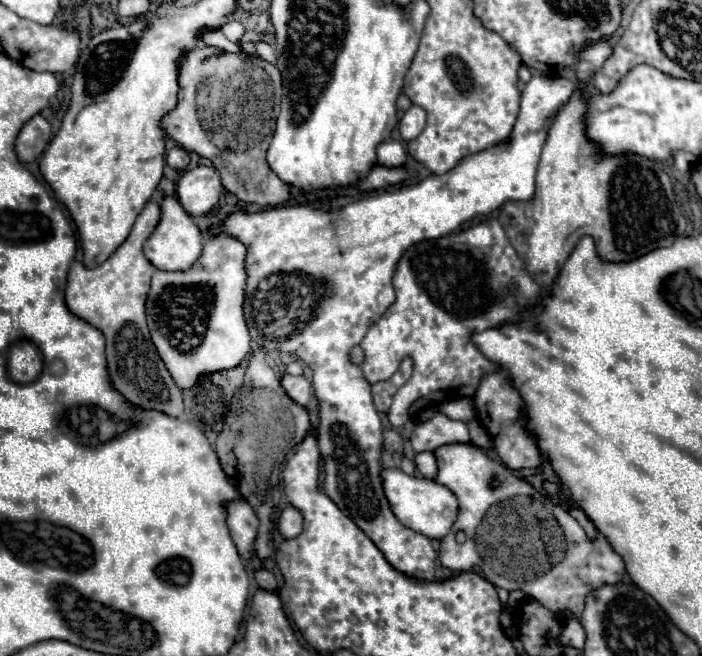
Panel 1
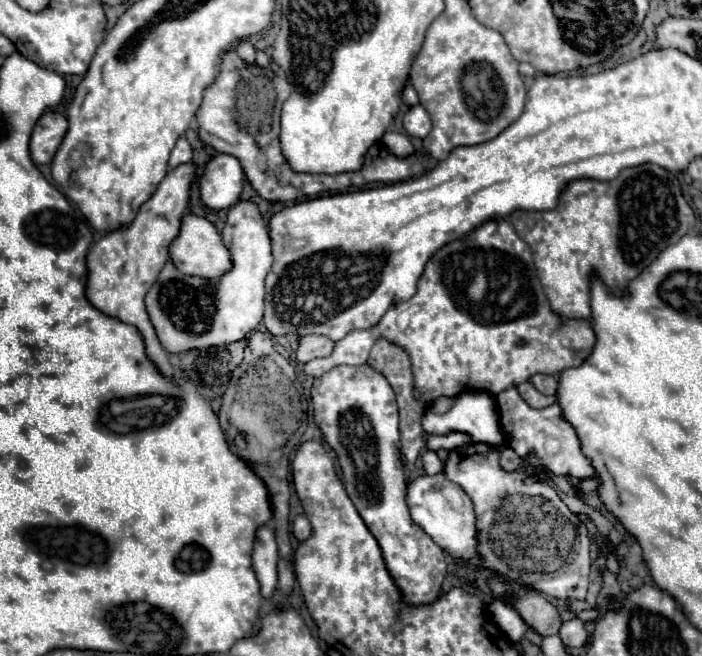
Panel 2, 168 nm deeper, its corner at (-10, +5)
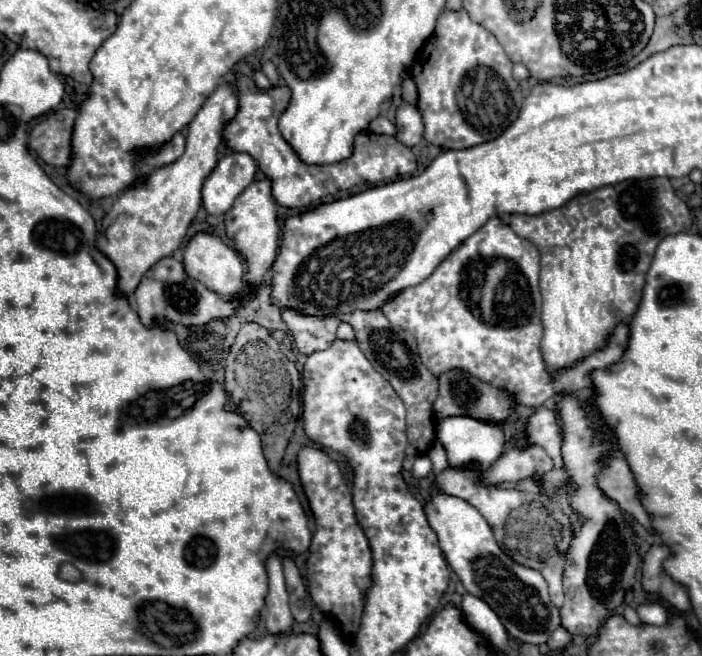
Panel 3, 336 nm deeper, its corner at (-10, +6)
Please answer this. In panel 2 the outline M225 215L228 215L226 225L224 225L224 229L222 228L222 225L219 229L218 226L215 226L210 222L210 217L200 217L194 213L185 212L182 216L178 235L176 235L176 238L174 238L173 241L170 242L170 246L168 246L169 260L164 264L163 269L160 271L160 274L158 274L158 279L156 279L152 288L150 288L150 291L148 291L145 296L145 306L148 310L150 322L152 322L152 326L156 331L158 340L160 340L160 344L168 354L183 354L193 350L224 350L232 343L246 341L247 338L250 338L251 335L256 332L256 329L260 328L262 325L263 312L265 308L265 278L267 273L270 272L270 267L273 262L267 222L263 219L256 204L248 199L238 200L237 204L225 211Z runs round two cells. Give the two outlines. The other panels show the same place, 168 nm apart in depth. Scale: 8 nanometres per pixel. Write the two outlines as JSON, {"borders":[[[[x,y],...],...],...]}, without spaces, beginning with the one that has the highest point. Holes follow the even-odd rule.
{"borders":[[[[248,199],[238,200],[225,215],[228,219],[220,232],[231,256],[231,270],[220,278],[206,279],[186,275],[176,269],[172,260],[167,260],[145,296],[150,322],[168,354],[224,350],[232,343],[246,341],[262,325],[265,278],[273,262],[267,222],[256,204]]],[[[185,212],[182,216],[178,235],[168,246],[168,255],[178,271],[206,279],[220,278],[220,275],[231,270],[232,265],[230,253],[224,246],[219,227],[210,222],[210,217],[200,217],[191,212]]]]}

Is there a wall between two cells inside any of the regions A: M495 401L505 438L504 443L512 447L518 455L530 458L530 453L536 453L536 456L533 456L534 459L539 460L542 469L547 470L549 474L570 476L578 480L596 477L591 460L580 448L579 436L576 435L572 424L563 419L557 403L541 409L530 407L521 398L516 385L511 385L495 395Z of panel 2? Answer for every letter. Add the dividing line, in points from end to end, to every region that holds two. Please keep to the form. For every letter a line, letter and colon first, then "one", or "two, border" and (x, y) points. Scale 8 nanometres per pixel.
A: one

